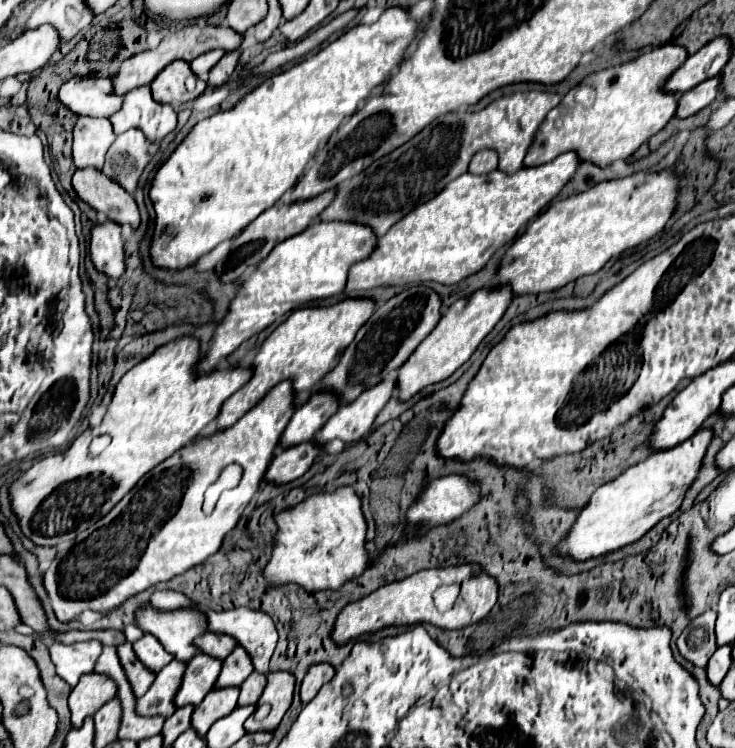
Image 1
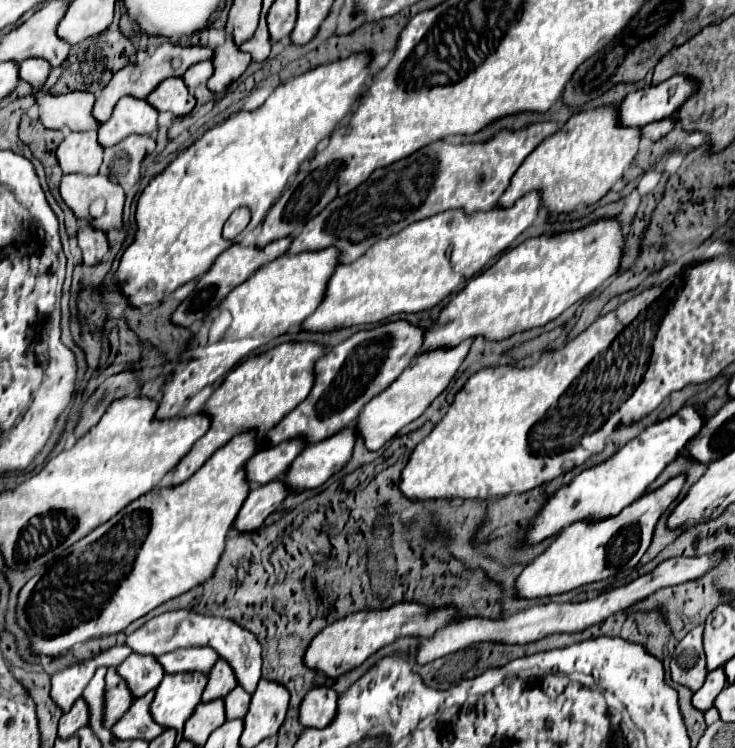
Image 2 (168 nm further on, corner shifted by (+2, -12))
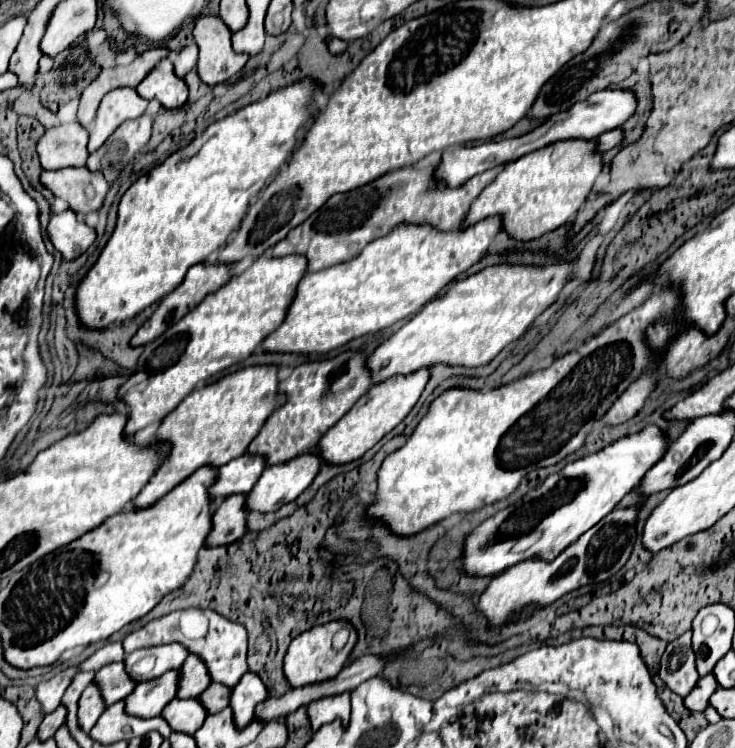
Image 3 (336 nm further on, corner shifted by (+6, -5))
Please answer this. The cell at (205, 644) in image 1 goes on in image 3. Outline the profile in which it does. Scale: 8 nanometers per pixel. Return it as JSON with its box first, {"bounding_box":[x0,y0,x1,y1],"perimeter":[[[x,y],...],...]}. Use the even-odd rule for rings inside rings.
{"bounding_box":[124,645,188,683],"perimeter":[[[156,645],[126,655],[124,667],[130,679],[140,683],[160,677],[166,671],[182,667],[182,659],[186,657],[188,653],[186,649],[182,649],[182,645]]]}

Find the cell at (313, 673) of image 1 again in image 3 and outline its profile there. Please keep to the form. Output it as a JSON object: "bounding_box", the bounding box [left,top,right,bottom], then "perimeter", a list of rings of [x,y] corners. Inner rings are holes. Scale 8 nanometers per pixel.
{"bounding_box":[308,693,350,731],"perimeter":[[[340,693],[334,697],[324,697],[308,705],[308,715],[312,721],[312,729],[318,731],[322,725],[332,723],[334,719],[340,719],[344,727],[348,727],[350,721],[350,693]]]}

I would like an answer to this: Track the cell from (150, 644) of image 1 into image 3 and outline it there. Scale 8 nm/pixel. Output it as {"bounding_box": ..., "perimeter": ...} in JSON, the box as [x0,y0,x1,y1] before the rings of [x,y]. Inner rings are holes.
{"bounding_box":[92,663,136,707],"perimeter":[[[110,663],[102,667],[100,671],[96,671],[92,681],[98,685],[106,707],[114,705],[116,701],[122,701],[130,695],[130,689],[136,687],[136,683],[132,683],[130,677],[126,677],[122,663]]]}

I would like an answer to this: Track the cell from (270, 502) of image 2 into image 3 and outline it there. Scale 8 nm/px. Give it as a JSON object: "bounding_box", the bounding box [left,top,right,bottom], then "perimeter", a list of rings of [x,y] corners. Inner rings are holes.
{"bounding_box":[204,495,248,547],"perimeter":[[[230,495],[216,505],[212,513],[212,529],[204,543],[206,547],[230,545],[246,533],[244,519],[248,511],[244,509],[244,499],[246,495]]]}

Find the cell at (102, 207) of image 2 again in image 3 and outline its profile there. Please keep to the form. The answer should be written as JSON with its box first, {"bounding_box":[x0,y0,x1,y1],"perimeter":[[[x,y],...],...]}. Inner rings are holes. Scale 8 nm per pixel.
{"bounding_box":[40,167,110,215],"perimeter":[[[66,167],[58,171],[42,171],[40,183],[50,189],[56,197],[64,199],[70,209],[78,215],[98,211],[104,195],[110,189],[110,183],[104,175],[92,173],[86,167]]]}

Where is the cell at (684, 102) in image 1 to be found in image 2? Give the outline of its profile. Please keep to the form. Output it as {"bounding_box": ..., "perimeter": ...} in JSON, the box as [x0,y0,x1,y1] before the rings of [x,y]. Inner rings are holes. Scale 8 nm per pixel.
{"bounding_box":[642,116,676,140],"perimeter":[[[668,116],[668,118],[662,118],[662,120],[656,120],[656,122],[650,122],[642,128],[642,134],[644,138],[652,138],[652,140],[660,140],[664,138],[674,126],[676,126],[676,118],[674,116]]]}

